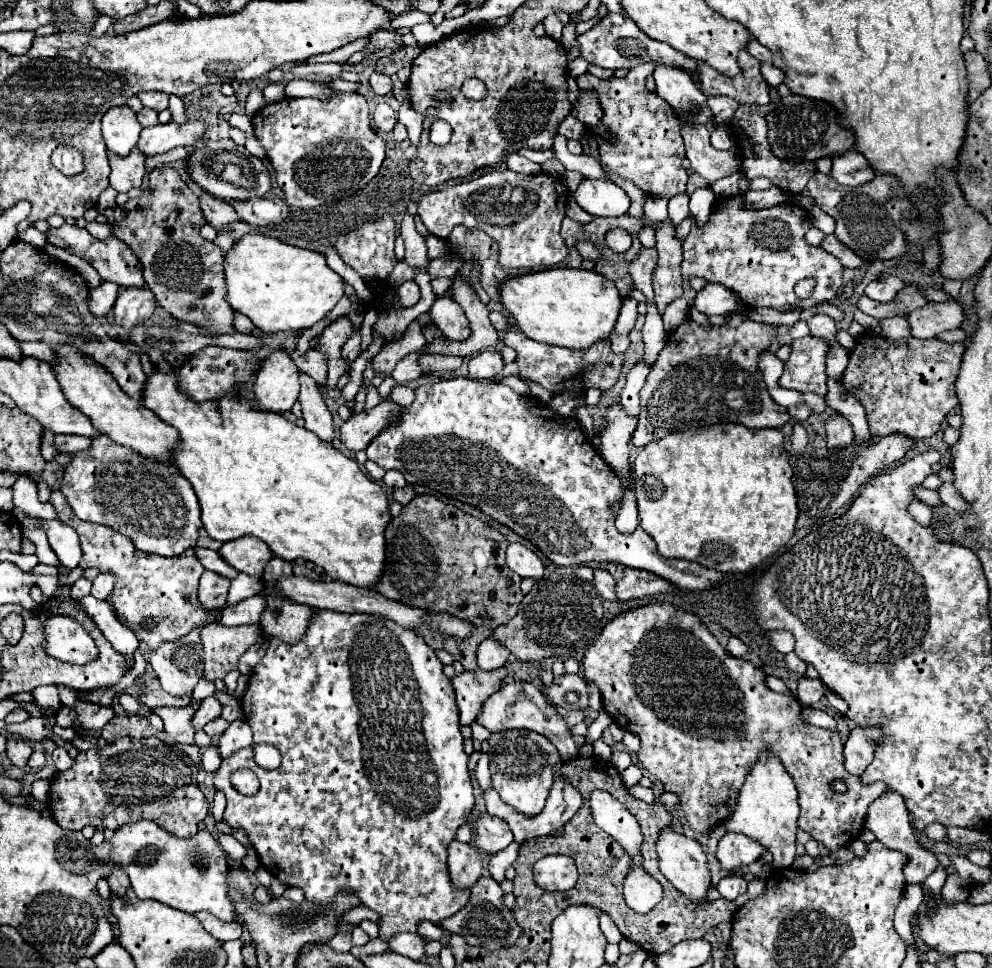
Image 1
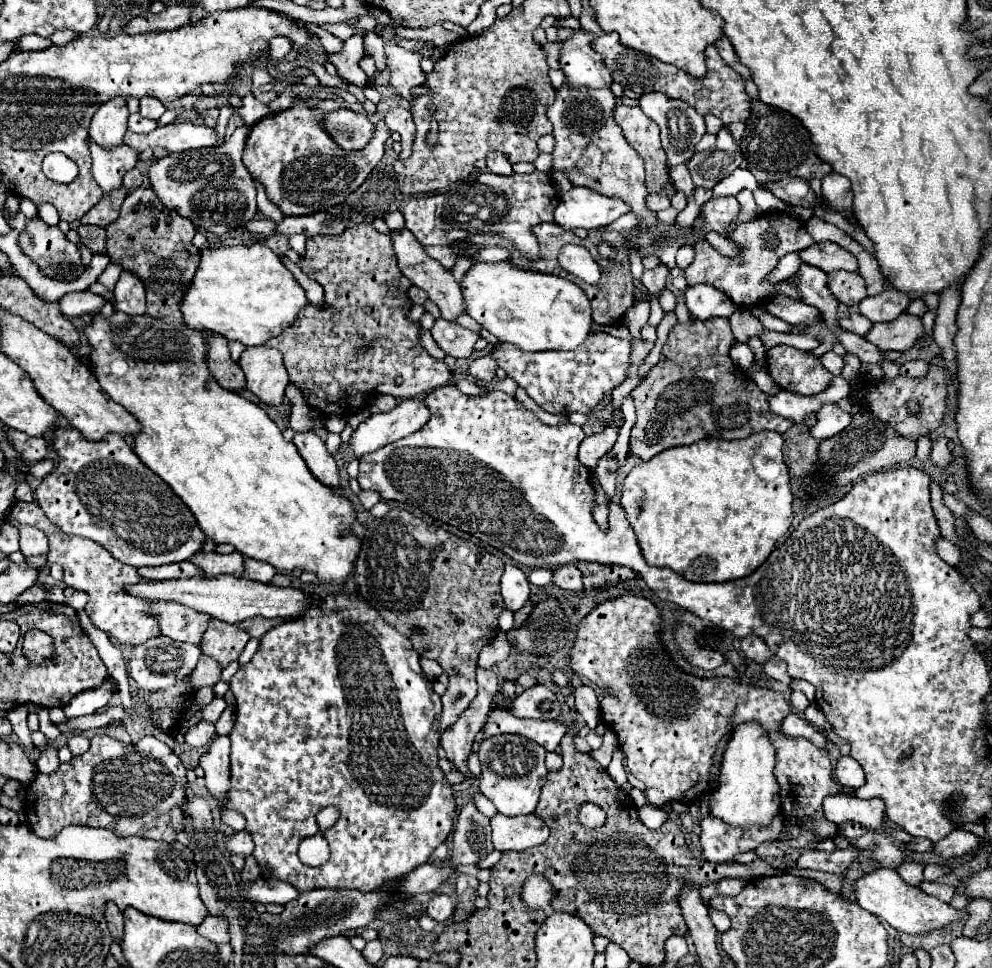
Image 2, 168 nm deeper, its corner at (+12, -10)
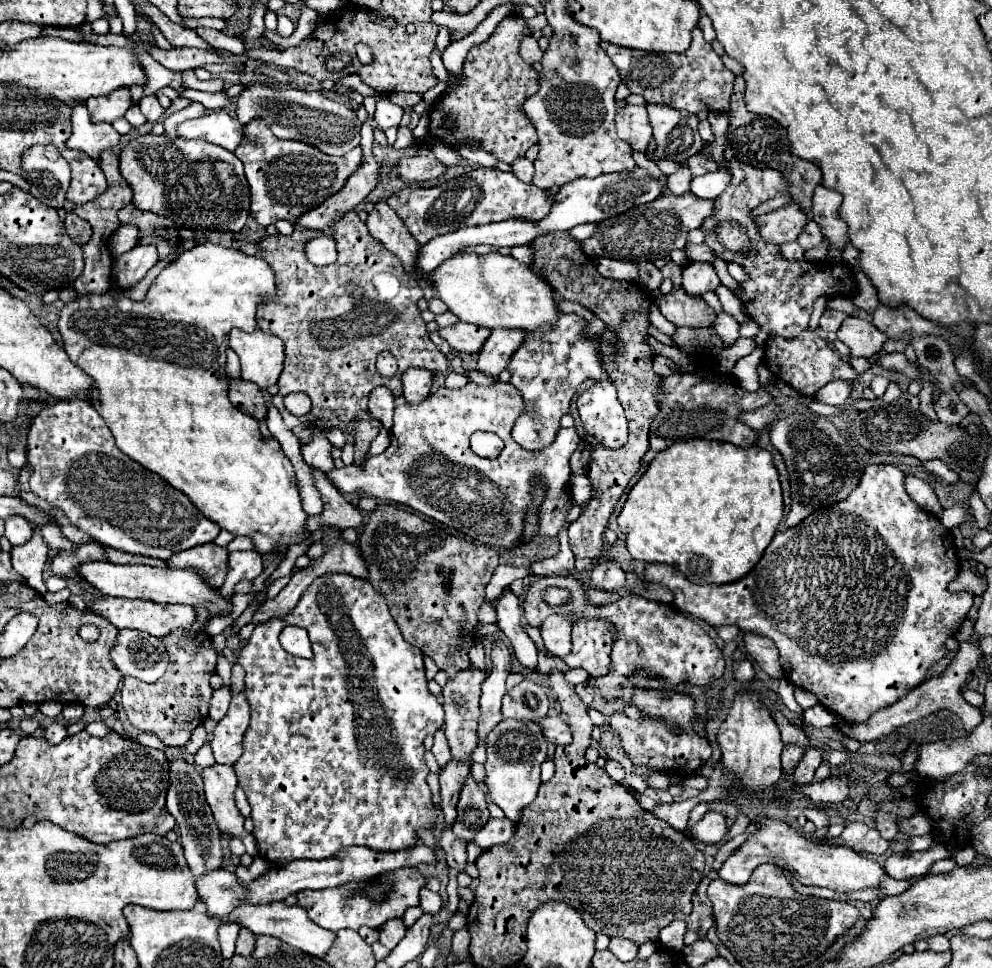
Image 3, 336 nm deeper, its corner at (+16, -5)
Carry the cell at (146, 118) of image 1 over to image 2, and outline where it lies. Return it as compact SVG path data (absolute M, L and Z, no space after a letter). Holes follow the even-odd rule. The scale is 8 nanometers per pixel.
M134 113L134 115L130 115L130 119L128 119L128 129L134 131L134 133L150 133L150 131L154 131L156 127L158 127L156 121L144 119L140 113Z

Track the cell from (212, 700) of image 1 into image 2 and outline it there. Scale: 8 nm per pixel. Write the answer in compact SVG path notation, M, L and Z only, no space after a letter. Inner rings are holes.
M212 699L212 703L204 705L200 711L200 719L206 723L216 723L216 719L220 717L220 713L226 709L226 701L224 699Z

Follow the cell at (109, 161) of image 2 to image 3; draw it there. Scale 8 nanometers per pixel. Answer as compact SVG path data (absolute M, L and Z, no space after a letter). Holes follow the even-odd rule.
M84 104L72 108L72 136L68 138L70 148L84 150L94 160L100 156L100 150L114 148L120 142L120 134L106 122L92 122Z

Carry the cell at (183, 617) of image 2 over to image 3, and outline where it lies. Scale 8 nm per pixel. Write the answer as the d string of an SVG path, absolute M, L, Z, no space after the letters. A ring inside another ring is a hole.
M100 596L96 600L92 600L90 604L86 604L88 612L94 612L106 620L110 620L118 630L128 628L128 630L142 630L148 632L152 636L162 638L164 634L170 634L176 628L188 628L192 626L196 612L192 610L192 606L184 606L184 604L174 604L174 606L162 606L158 602L144 602L144 600L128 600L128 598L108 598L108 596Z

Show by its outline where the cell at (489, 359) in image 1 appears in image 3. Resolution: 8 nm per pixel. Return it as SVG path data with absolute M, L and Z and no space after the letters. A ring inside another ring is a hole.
M496 328L492 330L490 338L486 340L484 348L478 354L478 370L498 378L502 370L506 370L510 356L522 346L526 338L524 330L508 330L508 328Z

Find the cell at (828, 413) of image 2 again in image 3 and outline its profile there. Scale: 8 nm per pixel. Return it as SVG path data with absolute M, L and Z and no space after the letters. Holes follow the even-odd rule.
M830 382L828 386L824 386L816 398L820 402L826 402L826 404L844 404L852 394L852 386L846 384L846 382Z

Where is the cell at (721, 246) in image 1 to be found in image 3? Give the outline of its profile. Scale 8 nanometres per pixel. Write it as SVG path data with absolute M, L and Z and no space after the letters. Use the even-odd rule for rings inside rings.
M790 202L774 212L762 214L756 218L758 226L760 226L760 234L772 242L772 244L784 244L784 242L792 242L798 238L800 230L804 228L806 216L800 210L798 204Z

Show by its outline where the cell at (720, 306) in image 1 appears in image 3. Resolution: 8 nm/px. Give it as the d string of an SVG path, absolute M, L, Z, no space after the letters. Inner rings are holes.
M694 262L682 272L682 288L692 296L702 296L708 290L716 290L720 280L710 262Z

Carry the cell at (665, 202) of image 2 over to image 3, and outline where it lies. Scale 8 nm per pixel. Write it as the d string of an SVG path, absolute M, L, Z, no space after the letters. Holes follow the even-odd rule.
M646 106L654 138L658 142L656 158L674 160L686 164L690 156L704 148L704 140L698 136L698 118L688 112L672 110L670 106Z

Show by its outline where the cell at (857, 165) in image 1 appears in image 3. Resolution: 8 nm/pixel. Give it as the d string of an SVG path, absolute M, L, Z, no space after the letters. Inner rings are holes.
M820 184L816 188L814 200L812 200L814 222L820 226L822 234L828 238L828 242L834 248L844 250L848 244L848 236L846 236L846 226L840 220L838 208L840 208L840 194L836 194L836 190L828 190Z

